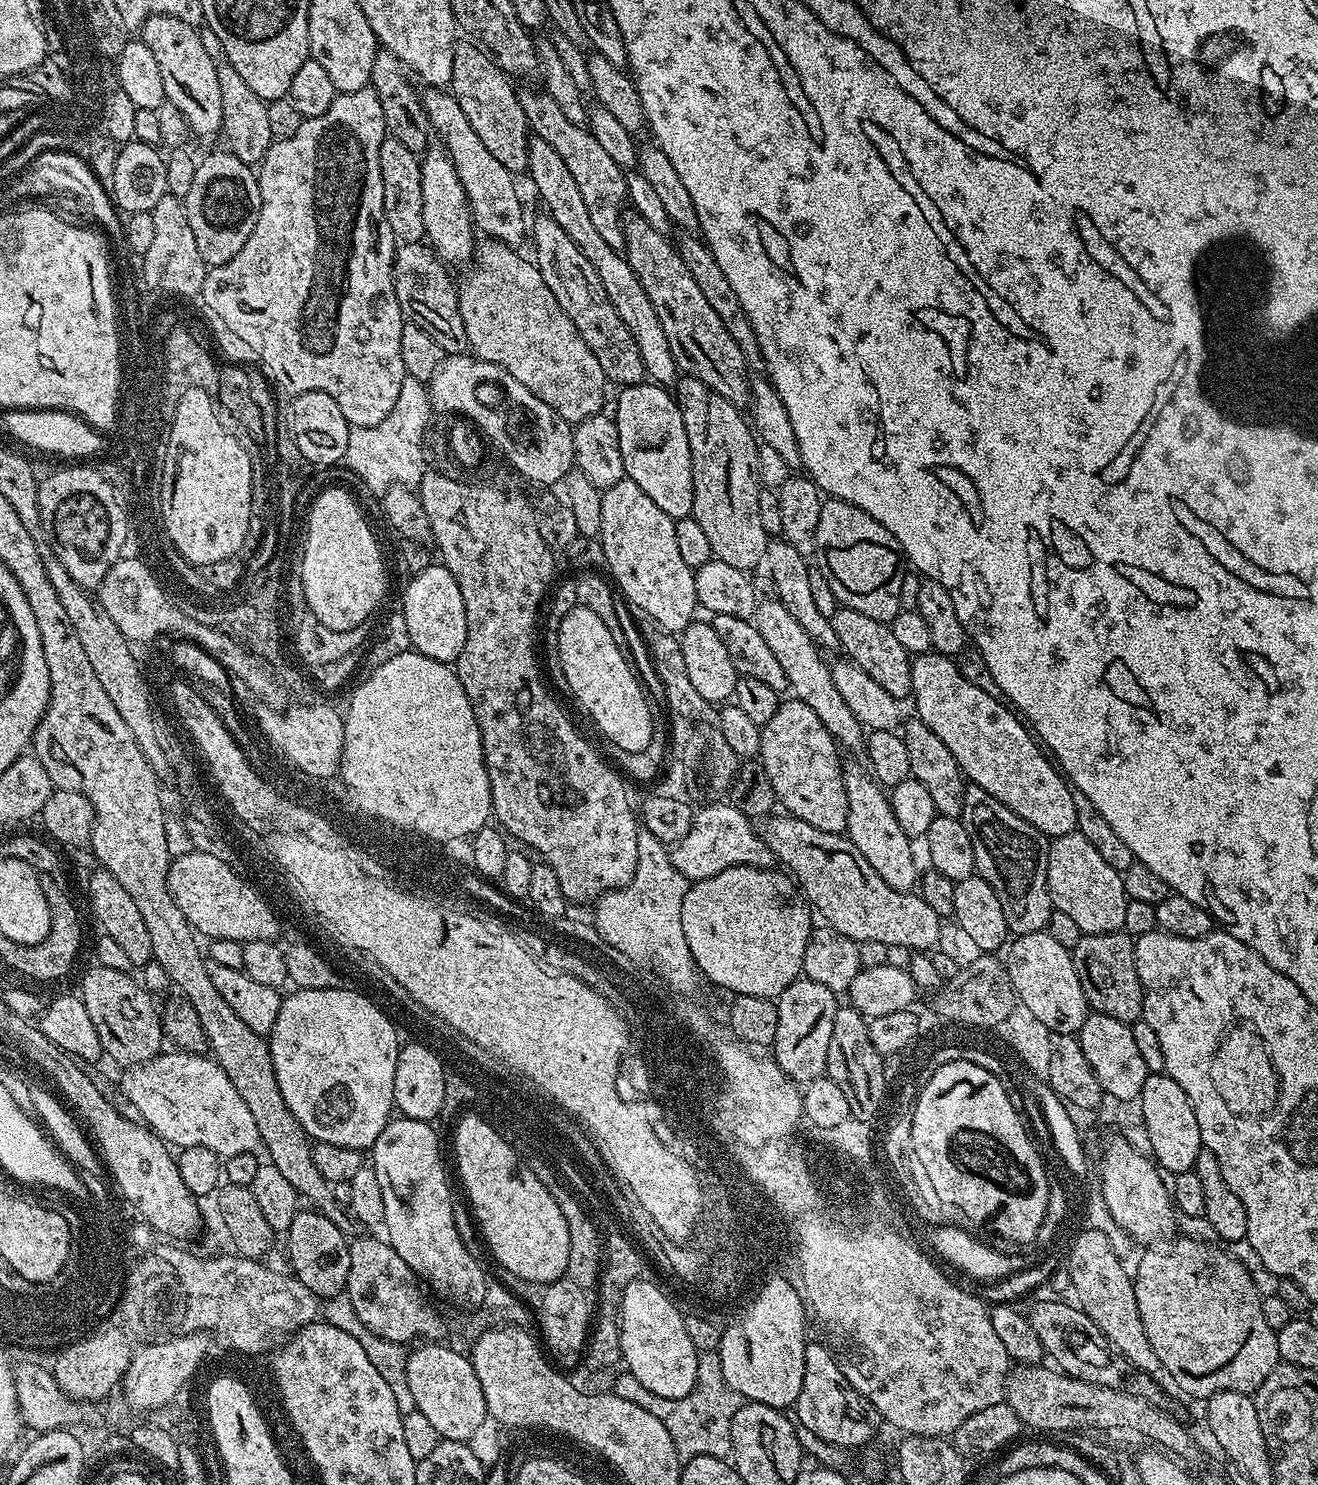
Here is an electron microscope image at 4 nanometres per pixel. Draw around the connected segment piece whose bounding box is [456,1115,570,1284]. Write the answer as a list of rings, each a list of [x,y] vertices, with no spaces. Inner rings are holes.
[[[461,1115],[460,1121],[456,1124],[456,1168],[460,1171],[460,1180],[464,1183],[464,1192],[468,1195],[468,1200],[472,1203],[472,1212],[476,1215],[476,1220],[480,1223],[480,1232],[484,1235],[484,1240],[488,1243],[488,1248],[492,1251],[492,1256],[505,1268],[509,1277],[518,1279],[528,1279],[530,1282],[538,1282],[539,1284],[548,1284],[551,1280],[557,1280],[566,1270],[566,1262],[570,1253],[570,1237],[566,1226],[565,1218],[562,1218],[562,1211],[558,1210],[558,1203],[551,1196],[550,1190],[546,1190],[538,1178],[534,1178],[526,1166],[520,1164],[520,1160],[516,1160],[516,1156],[512,1156],[512,1151],[508,1149],[508,1144],[504,1144],[504,1140],[500,1140],[500,1136],[496,1136],[496,1132],[492,1132],[494,1126],[488,1128],[486,1124],[480,1124],[480,1120],[471,1120],[468,1115]]]

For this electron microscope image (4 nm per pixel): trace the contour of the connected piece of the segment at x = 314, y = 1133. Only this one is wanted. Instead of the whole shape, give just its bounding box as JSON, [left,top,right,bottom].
[267,988,402,1152]

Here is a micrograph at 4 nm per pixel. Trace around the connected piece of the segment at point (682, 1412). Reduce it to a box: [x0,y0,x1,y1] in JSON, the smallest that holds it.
[612,1351,746,1464]

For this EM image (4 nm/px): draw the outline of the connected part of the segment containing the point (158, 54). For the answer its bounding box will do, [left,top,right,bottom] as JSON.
[142,16,224,137]

